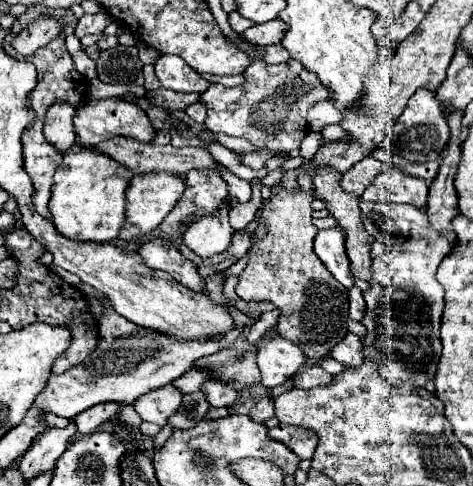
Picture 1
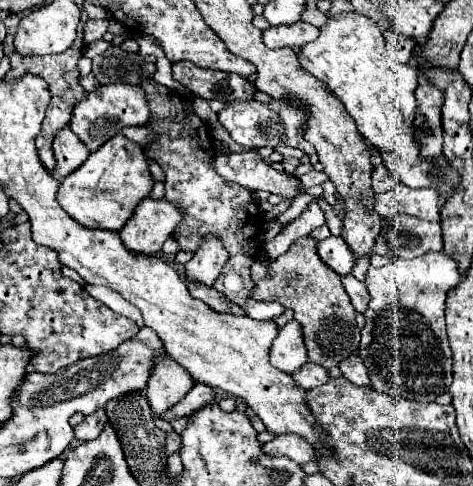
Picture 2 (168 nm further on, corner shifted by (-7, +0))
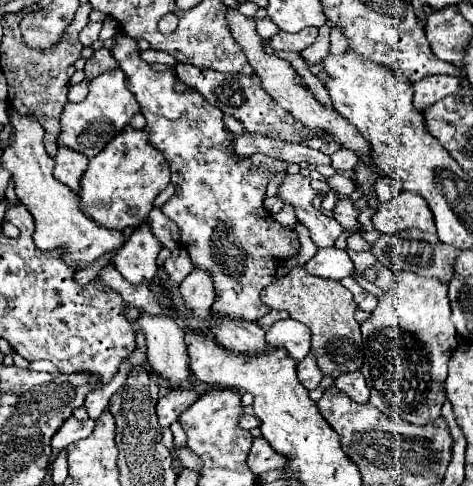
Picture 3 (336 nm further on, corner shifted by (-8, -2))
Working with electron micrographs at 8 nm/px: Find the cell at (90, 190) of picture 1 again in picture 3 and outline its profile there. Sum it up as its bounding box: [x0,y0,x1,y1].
[80,124,170,230]

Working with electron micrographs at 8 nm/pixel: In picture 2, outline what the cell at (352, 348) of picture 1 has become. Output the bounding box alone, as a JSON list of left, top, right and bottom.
[339,354,369,386]

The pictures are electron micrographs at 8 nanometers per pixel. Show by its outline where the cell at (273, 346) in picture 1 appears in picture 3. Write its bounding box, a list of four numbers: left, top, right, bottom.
[266,318,310,362]

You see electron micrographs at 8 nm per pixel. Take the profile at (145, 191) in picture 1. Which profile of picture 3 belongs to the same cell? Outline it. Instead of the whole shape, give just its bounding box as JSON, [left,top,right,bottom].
[114,224,162,284]

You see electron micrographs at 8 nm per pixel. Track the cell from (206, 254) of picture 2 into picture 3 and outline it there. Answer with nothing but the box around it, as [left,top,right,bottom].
[180,270,214,322]

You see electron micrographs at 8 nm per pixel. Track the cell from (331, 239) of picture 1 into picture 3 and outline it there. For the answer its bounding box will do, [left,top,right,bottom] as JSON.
[304,246,354,280]

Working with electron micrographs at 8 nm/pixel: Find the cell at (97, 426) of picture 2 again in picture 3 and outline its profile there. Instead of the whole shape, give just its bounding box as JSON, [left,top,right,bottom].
[52,416,94,450]

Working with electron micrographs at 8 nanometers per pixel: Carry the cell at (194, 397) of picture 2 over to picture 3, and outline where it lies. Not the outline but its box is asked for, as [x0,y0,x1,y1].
[156,388,198,428]

